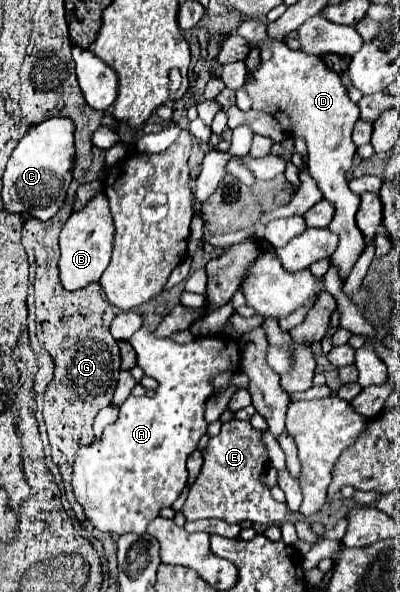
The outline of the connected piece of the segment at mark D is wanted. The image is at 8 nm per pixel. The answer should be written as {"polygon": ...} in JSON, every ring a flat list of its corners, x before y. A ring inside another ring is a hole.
{"polygon":[[245,20,237,32,251,44,265,46,271,50,271,60,261,62,253,72,247,74,243,90,253,100,253,110,271,114,287,134,299,136,307,142,307,168,311,178,317,182,325,200,335,204,335,216,329,230,339,236,339,246,331,256,331,264,339,270,339,278,347,280,359,256,365,250,365,238,355,224,355,212,359,208,359,196,349,190,345,170,351,168,357,146,351,140,353,126,359,120,359,106,349,98,345,84,339,74,329,70,317,56,301,50,291,50,285,42,273,40,267,34,267,26,259,20]]}

